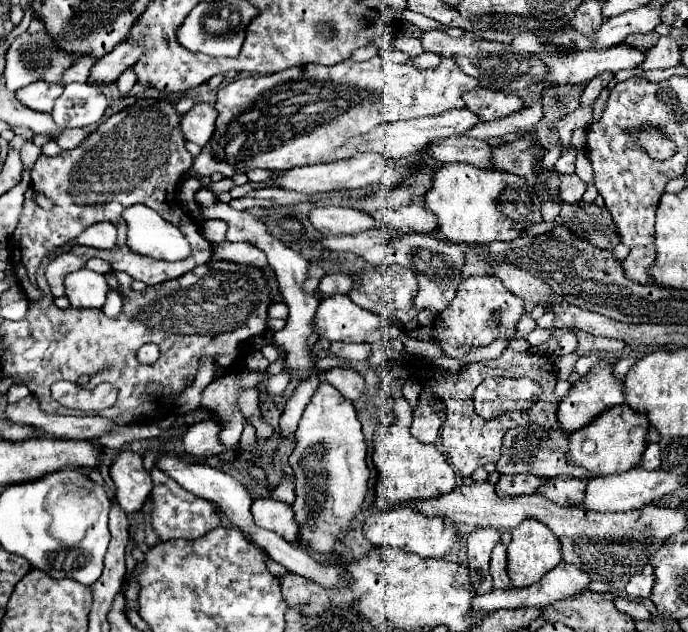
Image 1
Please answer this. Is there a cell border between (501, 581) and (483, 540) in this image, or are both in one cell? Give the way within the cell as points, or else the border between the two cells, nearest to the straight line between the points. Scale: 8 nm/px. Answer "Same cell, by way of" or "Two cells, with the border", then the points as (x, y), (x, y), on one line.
Two cells, with the border (495, 588), (493, 586), (493, 579), (490, 573), (490, 559), (492, 549), (500, 542)

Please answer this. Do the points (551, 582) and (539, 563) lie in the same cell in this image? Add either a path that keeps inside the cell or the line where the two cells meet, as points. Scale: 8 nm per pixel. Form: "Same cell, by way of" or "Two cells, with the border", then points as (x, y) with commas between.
Two cells, with the border (513, 586), (524, 588), (534, 585), (534, 583), (537, 583), (548, 571), (557, 567), (562, 561)

